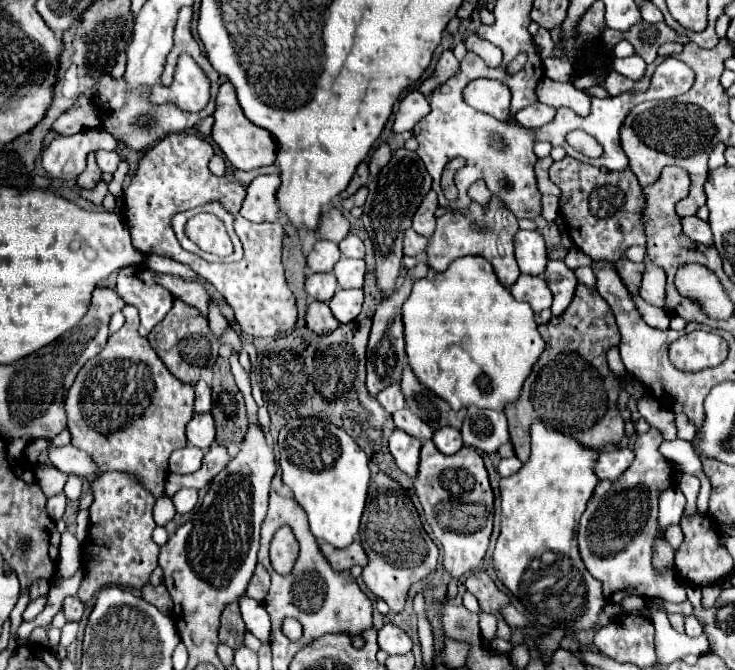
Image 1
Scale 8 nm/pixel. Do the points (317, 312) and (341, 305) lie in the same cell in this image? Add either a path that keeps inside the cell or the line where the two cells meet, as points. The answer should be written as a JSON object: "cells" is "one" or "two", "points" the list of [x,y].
{"cells":"two","points":[[328,303],[328,307],[331,308],[331,310],[333,311],[335,318],[337,318],[337,320],[339,320],[339,322],[342,323]]}

